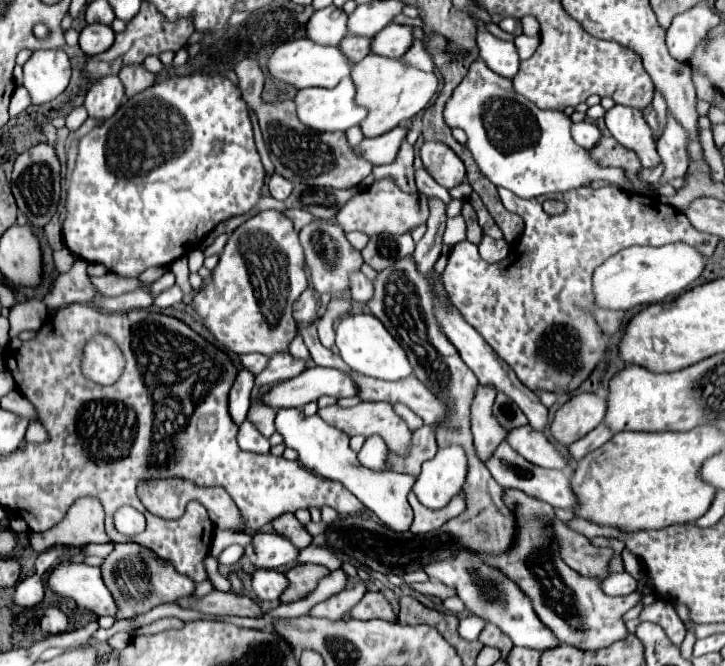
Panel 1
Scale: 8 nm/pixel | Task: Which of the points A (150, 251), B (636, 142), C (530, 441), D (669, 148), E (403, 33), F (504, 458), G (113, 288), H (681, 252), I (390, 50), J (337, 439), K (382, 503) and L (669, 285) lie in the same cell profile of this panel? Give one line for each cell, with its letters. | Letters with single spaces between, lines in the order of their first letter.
A
B
C
D
E I
F
G
H L
J K

